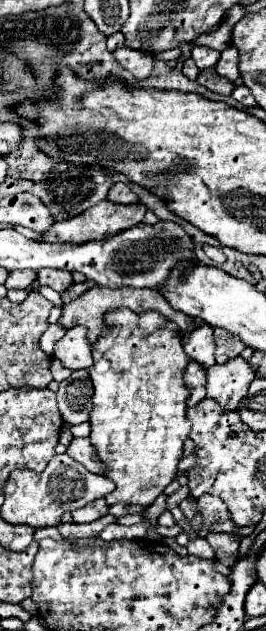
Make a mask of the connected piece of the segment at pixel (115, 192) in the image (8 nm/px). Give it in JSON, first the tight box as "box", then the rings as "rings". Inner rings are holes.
{"box":[107,182,137,204],"rings":[[[117,182],[117,184],[113,184],[113,186],[111,186],[107,200],[117,202],[117,204],[133,204],[133,202],[137,202],[137,194],[133,194],[133,192],[129,190],[129,186],[127,186],[127,184]]]}

